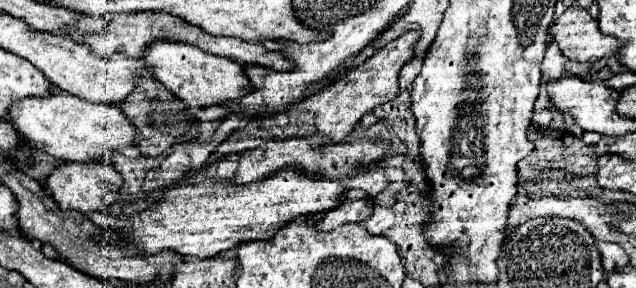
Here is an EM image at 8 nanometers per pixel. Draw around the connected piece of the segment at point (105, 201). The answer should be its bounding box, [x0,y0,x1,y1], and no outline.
[48,163,124,213]

